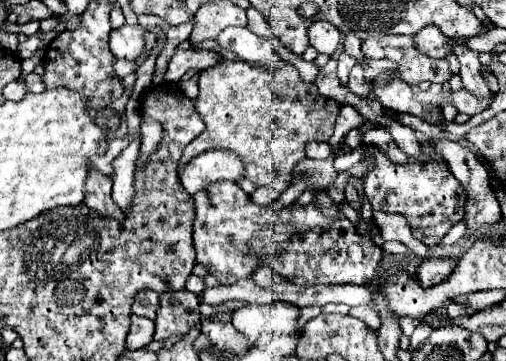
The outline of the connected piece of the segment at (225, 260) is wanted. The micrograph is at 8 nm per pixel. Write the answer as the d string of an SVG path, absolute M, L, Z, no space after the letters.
M218 182L216 186L196 194L194 212L196 218L192 224L192 236L196 246L196 262L204 264L220 284L234 284L240 278L250 278L260 264L270 262L274 250L284 246L284 242L288 242L290 234L296 230L328 226L328 220L320 210L316 210L314 204L294 208L292 220L284 224L270 208L256 206L236 182Z

